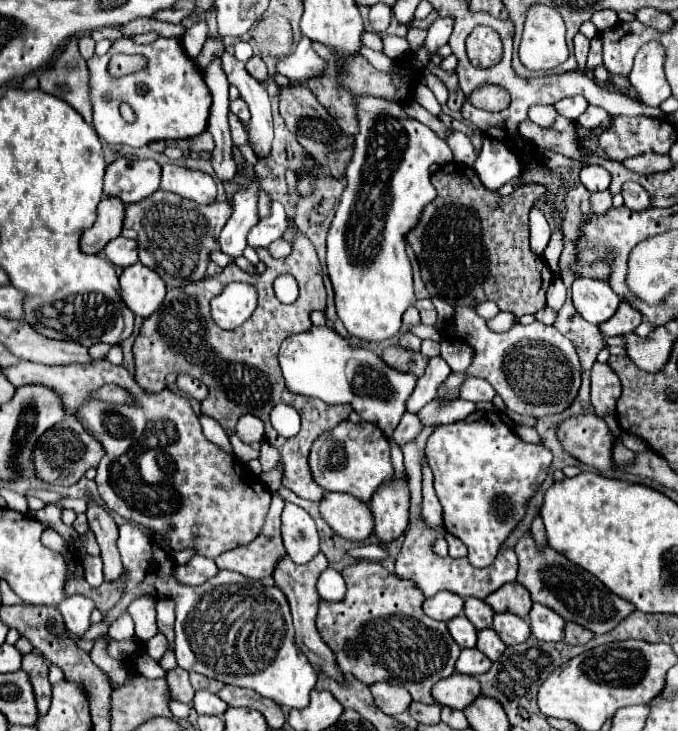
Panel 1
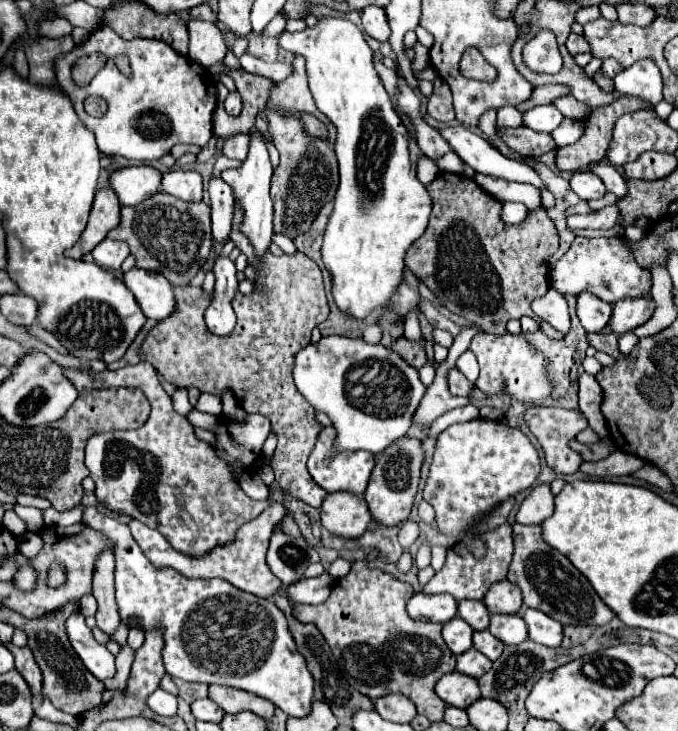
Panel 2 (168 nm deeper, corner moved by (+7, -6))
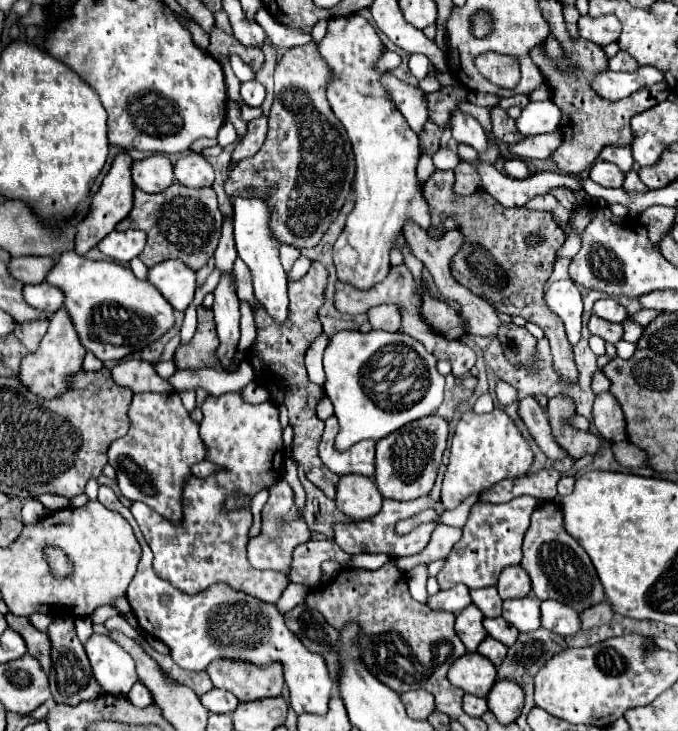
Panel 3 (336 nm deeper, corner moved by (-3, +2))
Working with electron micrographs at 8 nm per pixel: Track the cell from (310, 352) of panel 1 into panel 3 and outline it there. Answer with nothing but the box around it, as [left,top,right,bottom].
[323,330,445,452]

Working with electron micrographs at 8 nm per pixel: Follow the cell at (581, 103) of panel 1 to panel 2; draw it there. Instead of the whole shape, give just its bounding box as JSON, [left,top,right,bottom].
[523,106,563,134]

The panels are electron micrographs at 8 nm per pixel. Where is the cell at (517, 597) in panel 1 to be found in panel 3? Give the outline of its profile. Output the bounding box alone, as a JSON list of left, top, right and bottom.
[497,566,531,600]

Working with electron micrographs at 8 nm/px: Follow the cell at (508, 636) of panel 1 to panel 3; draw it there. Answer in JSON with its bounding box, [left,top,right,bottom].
[503,598,539,632]

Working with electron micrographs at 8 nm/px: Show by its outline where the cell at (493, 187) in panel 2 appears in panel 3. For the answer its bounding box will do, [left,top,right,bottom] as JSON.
[505,158,531,180]

